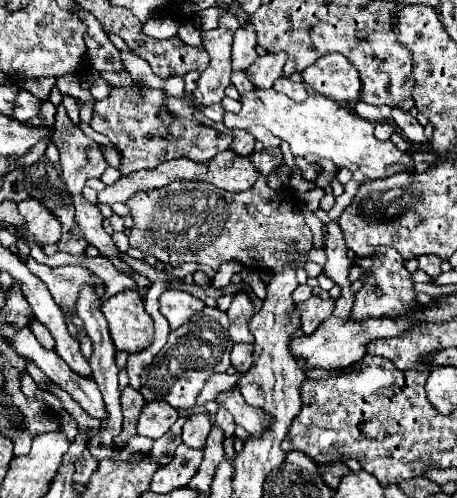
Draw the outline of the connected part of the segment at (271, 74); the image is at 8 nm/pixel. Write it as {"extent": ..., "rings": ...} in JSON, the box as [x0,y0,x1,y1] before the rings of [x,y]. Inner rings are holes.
{"extent":[247,52,285,88],"rings":[[[285,52],[279,54],[265,54],[257,58],[249,68],[247,76],[257,88],[271,88],[277,78],[283,76],[283,66],[285,66]]]}

